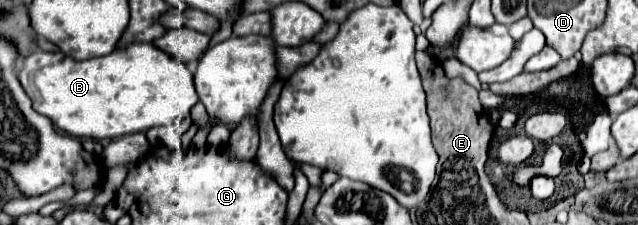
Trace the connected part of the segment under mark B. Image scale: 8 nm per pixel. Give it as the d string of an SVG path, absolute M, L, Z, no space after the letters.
M131 43L123 51L115 49L109 55L87 61L59 57L59 53L35 51L23 61L19 81L31 97L33 109L37 113L49 117L61 131L87 139L115 139L131 133L145 133L153 127L169 127L175 119L191 117L191 109L199 103L193 87L193 73L187 69L187 65L171 59L171 55L159 51L151 43Z

